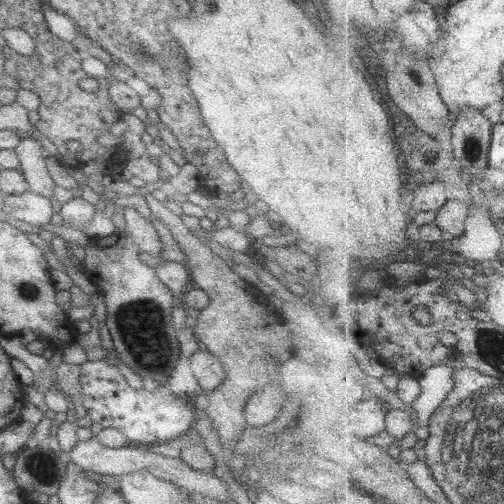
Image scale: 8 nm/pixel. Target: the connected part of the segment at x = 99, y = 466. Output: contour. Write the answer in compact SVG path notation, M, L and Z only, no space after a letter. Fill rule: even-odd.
M94 436L84 440L77 441L71 450L66 454L69 462L76 464L82 471L97 472L97 474L108 474L119 476L120 474L129 474L136 470L146 470L153 476L170 482L178 488L191 491L192 493L199 493L217 500L226 502L226 498L230 498L227 487L223 481L220 481L213 473L205 474L188 467L178 457L166 457L162 454L149 451L149 446L144 447L140 445L125 444L119 448L109 448L103 446Z

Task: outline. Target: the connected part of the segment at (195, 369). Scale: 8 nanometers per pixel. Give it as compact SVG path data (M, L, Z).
M196 350L189 359L189 368L204 394L217 388L225 379L221 363L209 351Z

